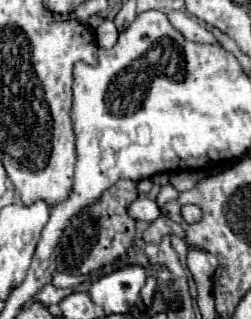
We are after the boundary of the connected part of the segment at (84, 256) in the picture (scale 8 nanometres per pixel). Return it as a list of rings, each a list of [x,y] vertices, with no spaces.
[[[119,180],[115,186],[103,192],[97,204],[93,204],[83,214],[73,218],[63,242],[59,244],[59,250],[55,250],[59,272],[73,274],[73,276],[91,274],[127,252],[127,248],[135,240],[135,220],[129,218],[125,210],[137,198],[135,186],[137,184],[131,180]]]

